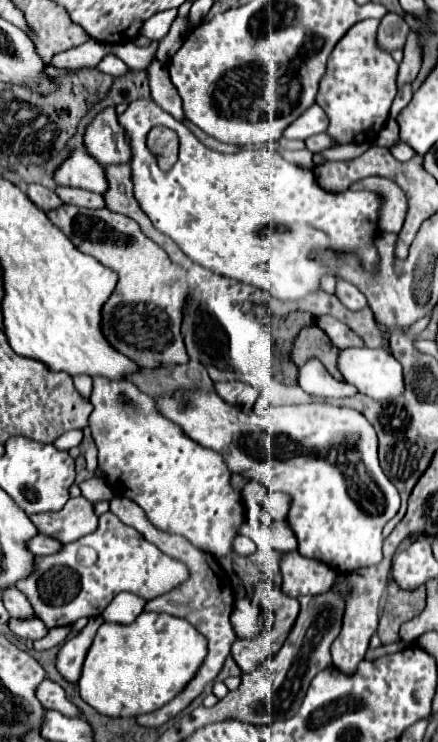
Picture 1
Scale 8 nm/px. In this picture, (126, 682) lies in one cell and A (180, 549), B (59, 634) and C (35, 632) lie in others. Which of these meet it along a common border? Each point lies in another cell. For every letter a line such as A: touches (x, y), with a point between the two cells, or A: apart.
A: touches (202, 660)
B: apart
C: apart

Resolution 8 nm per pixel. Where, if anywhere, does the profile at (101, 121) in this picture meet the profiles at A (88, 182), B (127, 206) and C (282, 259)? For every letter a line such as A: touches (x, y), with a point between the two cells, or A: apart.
A: touches (93, 157)
B: touches (116, 163)
C: touches (125, 136)

